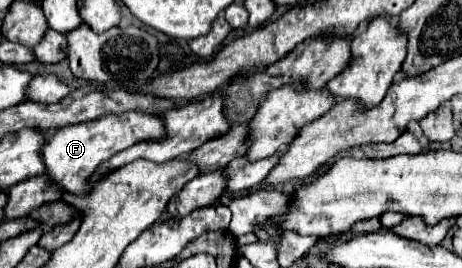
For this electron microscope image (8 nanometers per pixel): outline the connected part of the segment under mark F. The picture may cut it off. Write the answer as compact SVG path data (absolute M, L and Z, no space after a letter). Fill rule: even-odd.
M128 111L122 115L106 115L96 121L62 127L52 137L46 139L40 155L42 155L46 177L50 183L58 185L60 189L68 193L84 197L90 191L86 183L100 163L114 157L118 151L124 151L132 143L160 139L160 137L162 137L162 119L158 115L144 115L142 111Z

